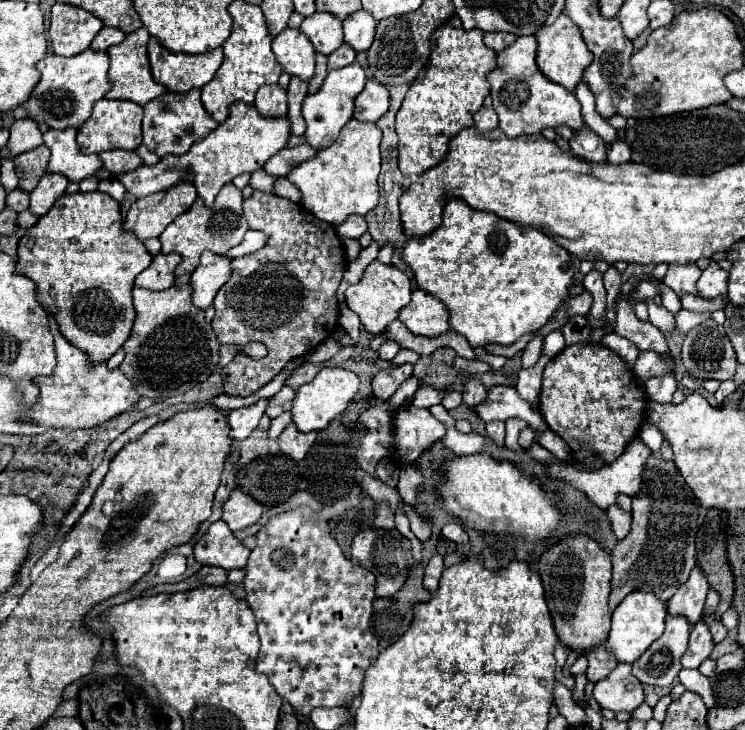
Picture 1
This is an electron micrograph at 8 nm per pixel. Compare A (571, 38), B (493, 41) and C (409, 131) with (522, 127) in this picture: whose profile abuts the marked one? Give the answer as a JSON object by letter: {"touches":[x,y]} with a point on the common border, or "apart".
{"A":{"touches":[542,71]},"B":{"touches":[508,46]},"C":{"touches":[491,71]}}

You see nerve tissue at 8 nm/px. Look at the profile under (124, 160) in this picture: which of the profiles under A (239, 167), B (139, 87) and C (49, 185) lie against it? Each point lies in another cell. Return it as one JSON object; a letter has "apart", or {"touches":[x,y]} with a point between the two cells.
{"A":{"touches":[130,171]},"B":"apart","C":"apart"}

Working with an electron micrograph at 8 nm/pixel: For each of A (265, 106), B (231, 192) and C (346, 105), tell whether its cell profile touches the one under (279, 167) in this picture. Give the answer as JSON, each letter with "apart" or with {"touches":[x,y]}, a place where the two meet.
{"A":"apart","B":"apart","C":{"touches":[311,147]}}

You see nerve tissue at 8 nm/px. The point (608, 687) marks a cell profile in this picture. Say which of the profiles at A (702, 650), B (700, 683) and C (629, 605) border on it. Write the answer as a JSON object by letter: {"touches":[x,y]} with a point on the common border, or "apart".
{"A":"apart","B":"apart","C":{"touches":[625,663]}}

